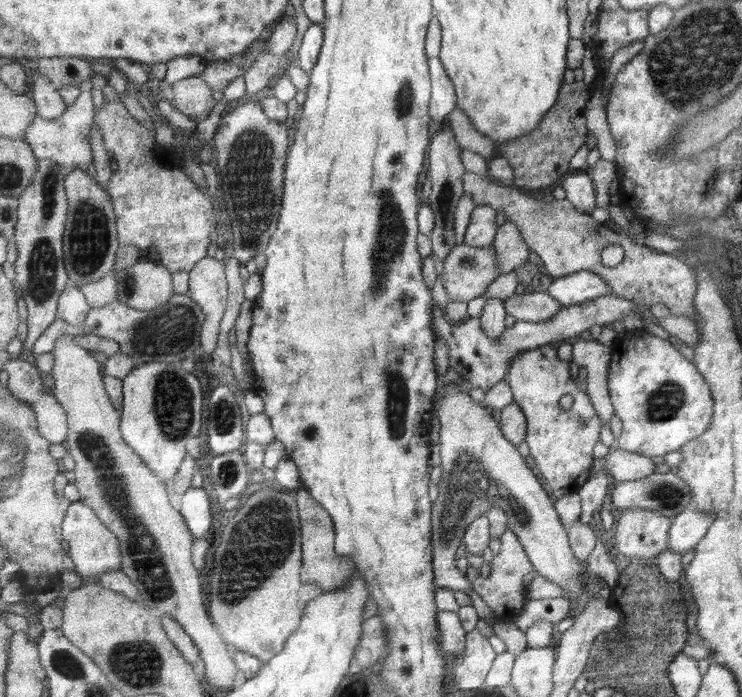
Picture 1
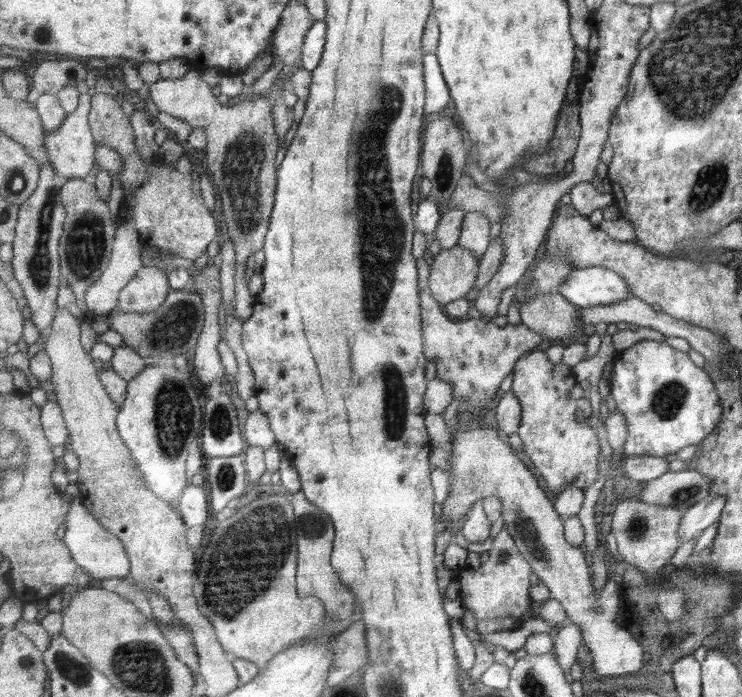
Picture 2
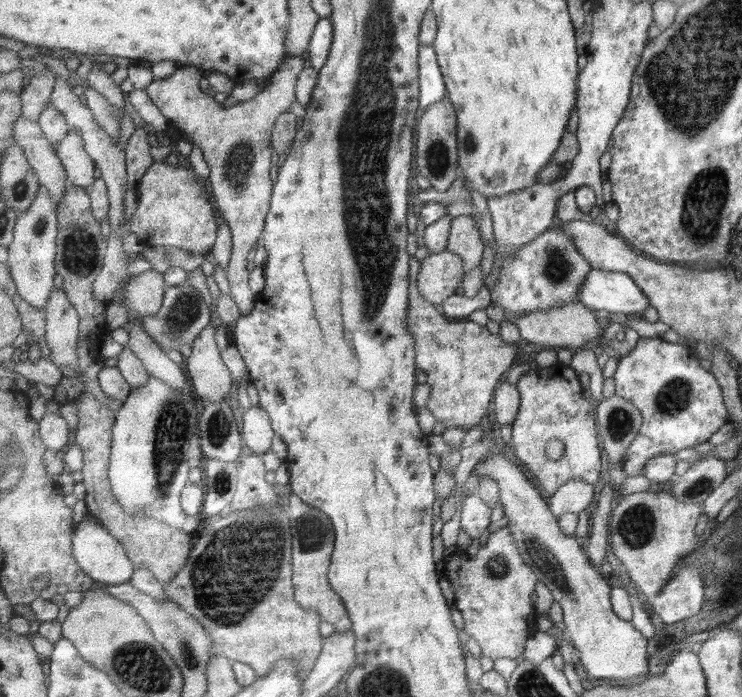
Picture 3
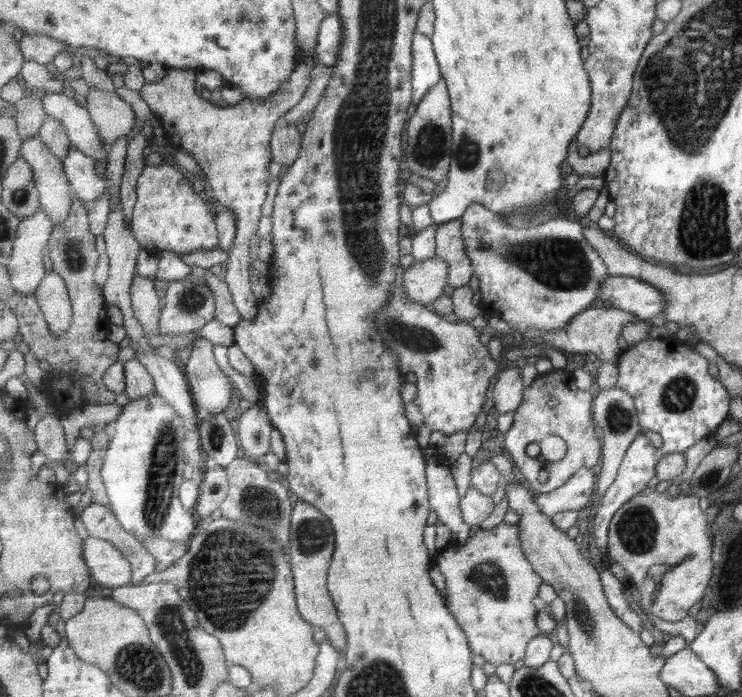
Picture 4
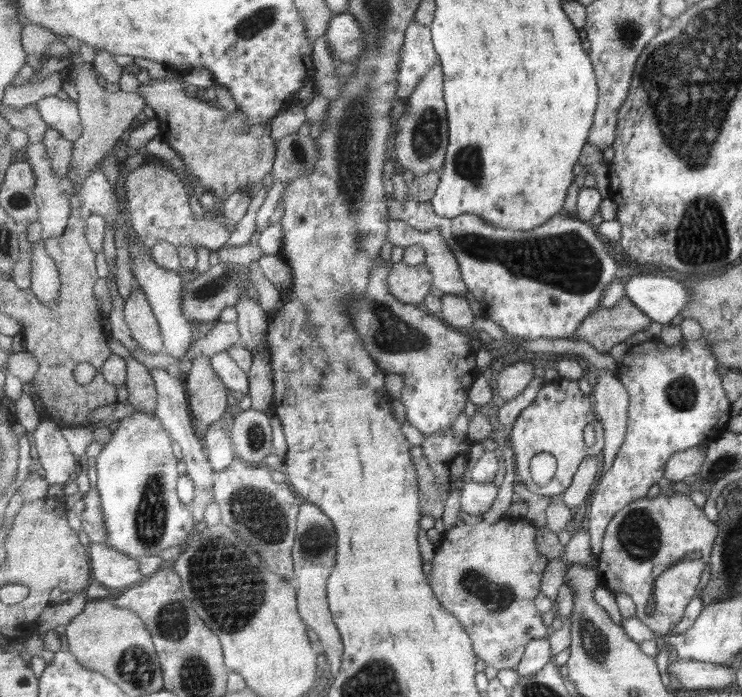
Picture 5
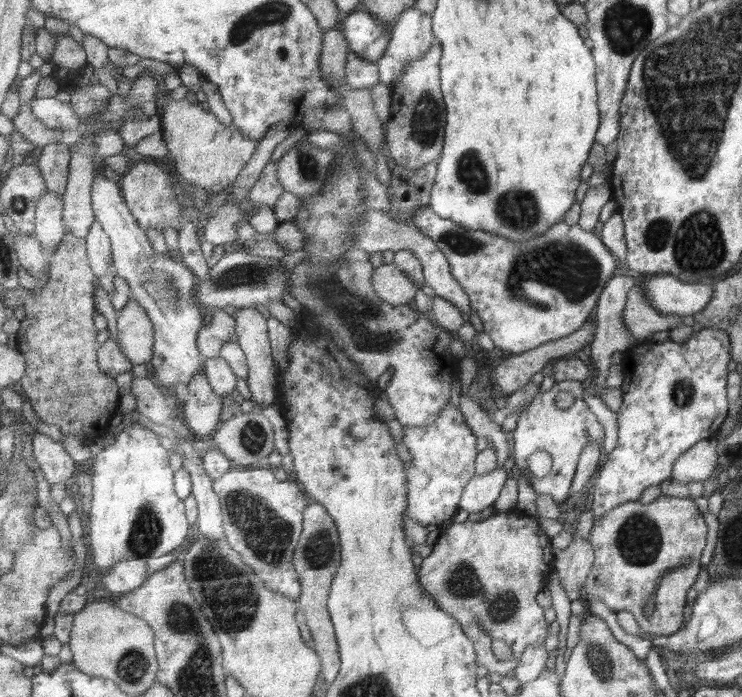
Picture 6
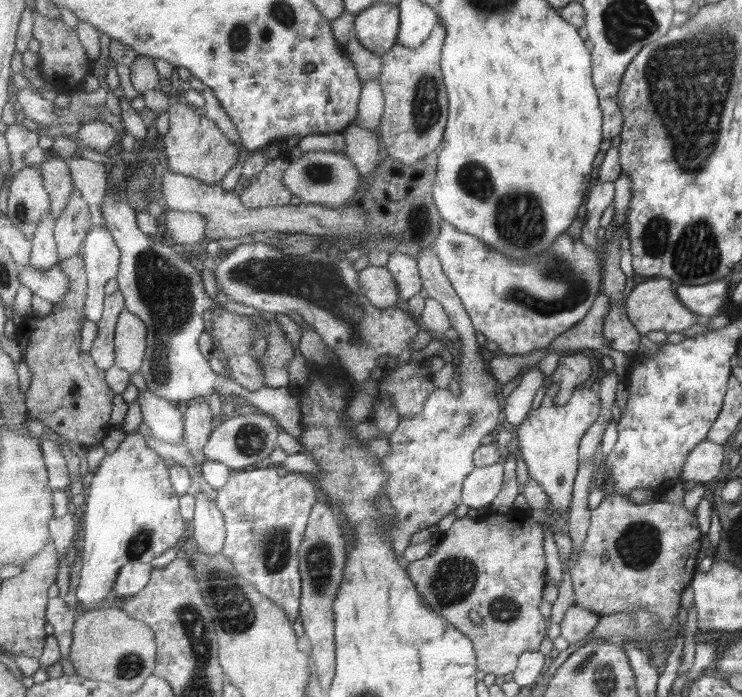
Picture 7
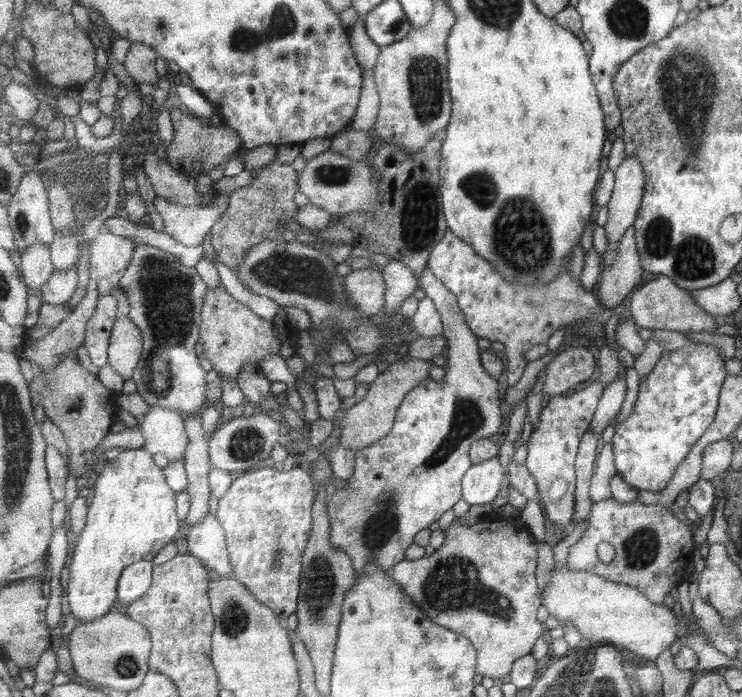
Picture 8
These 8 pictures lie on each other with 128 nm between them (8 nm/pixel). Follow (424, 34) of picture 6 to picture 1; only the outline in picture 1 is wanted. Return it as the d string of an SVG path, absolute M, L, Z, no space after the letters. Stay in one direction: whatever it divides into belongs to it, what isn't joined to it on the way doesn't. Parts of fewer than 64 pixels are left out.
M429 57L432 78L431 119L446 123L447 116L458 108L458 96L439 57Z

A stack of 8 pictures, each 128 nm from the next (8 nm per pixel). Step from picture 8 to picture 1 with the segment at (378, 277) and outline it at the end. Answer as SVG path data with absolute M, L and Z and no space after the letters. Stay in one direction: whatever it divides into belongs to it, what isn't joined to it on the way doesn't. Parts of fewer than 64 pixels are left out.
M467 244L455 246L443 264L441 279L449 301L469 303L477 296L485 297L487 286L499 275L499 259L493 245L491 247L473 247Z

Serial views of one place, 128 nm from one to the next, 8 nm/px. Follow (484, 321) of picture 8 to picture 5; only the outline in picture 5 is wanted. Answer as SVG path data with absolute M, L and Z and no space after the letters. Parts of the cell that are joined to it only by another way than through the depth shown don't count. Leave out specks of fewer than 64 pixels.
M387 194L391 219L406 220L420 231L439 230L449 248L453 250L462 269L463 280L468 290L480 303L482 316L489 317L503 328L507 337L504 342L516 344L515 340L539 340L539 338L570 338L582 326L583 320L601 308L606 288L615 281L619 272L618 260L608 252L607 242L595 227L586 221L567 217L564 213L530 231L515 231L509 228L495 228L483 216L463 214L448 219L439 216L429 202L410 200L400 202Z

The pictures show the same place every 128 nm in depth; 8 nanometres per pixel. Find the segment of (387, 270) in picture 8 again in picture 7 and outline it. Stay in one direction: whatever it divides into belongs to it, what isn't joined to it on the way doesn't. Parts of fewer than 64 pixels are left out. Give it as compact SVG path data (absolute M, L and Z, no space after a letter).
M394 253L387 263L389 272L393 274L399 288L399 300L402 305L423 290L422 276L418 261L405 253Z

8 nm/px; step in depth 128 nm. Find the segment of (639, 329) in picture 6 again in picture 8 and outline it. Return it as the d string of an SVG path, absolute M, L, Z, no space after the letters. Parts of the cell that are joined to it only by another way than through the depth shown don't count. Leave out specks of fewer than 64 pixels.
M666 276L648 281L631 294L631 320L635 326L651 329L667 329L672 331L709 332L717 328L714 315L701 309L687 289L675 286Z

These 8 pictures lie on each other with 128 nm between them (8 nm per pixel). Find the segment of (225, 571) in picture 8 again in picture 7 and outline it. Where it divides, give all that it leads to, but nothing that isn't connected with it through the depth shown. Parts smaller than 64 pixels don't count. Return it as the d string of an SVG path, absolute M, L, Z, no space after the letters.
M194 490L196 511L191 520L190 536L196 542L198 550L207 554L221 554L226 543L226 520L215 499Z

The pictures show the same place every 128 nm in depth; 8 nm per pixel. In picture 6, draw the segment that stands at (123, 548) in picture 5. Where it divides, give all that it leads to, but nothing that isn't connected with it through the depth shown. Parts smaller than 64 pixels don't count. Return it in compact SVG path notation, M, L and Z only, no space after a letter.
M136 422L127 426L125 430L120 431L115 436L115 442L111 445L107 445L104 449L93 458L92 463L89 465L90 473L92 475L93 482L93 508L91 509L91 516L89 516L89 537L90 547L92 549L92 555L94 558L94 564L99 575L109 572L115 564L123 562L123 560L131 559L143 559L144 561L153 560L167 553L181 552L185 549L193 540L193 536L189 536L189 530L192 530L190 521L187 518L187 510L185 502L182 498L179 498L178 493L175 490L175 472L171 470L169 464L170 450L165 450L161 443L159 443L158 437L151 429L143 426L143 424Z

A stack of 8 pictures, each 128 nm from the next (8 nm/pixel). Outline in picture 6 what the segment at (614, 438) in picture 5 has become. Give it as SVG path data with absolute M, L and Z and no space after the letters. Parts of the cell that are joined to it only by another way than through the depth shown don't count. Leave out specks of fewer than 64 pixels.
M613 275L611 280L607 283L606 290L602 292L601 297L599 297L598 308L595 311L596 323L598 324L596 336L594 341L590 344L590 356L593 359L594 366L597 368L597 389L596 391L601 391L600 398L605 402L607 407L615 412L619 412L620 404L622 403L622 392L620 389L607 389L604 386L605 379L609 375L608 369L611 368L613 363L611 362L611 356L615 352L621 352L630 349L631 347L638 344L635 337L629 333L625 323L623 323L623 317L621 317L621 312L626 303L627 292L634 285L634 281L630 276L625 275Z

